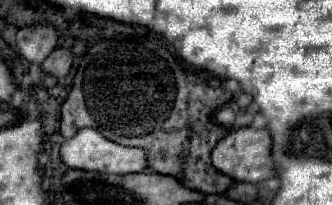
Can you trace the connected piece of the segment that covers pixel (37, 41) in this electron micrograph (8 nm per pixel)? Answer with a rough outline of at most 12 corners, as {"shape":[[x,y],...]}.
{"shape":[[50,25],[16,33],[18,53],[40,65],[56,47]]}

